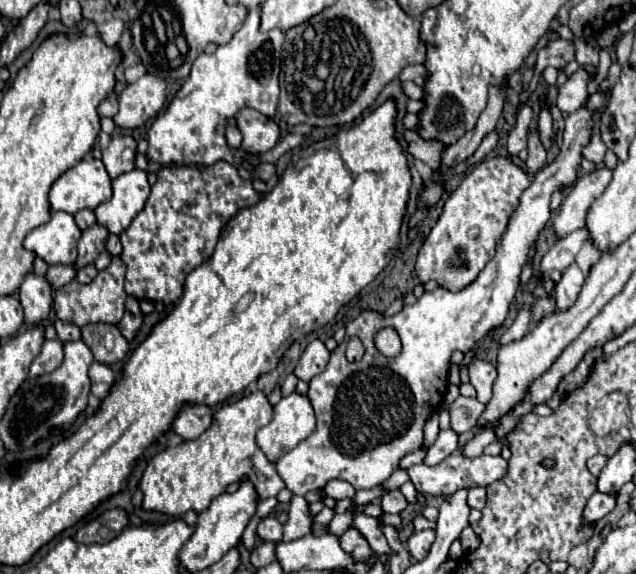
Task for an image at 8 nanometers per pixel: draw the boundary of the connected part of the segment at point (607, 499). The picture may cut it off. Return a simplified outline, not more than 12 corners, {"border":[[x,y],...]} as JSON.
{"border":[[596,491],[584,509],[584,523],[596,523],[616,507],[614,493]]}

